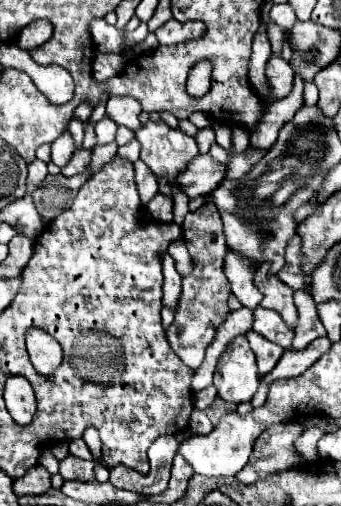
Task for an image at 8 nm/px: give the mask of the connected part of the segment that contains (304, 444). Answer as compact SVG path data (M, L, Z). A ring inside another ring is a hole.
M313 424L313 426L307 426L307 430L303 432L303 436L295 442L295 448L297 452L307 460L307 462L313 462L315 460L315 452L317 452L317 440L323 436L323 428L319 424Z

